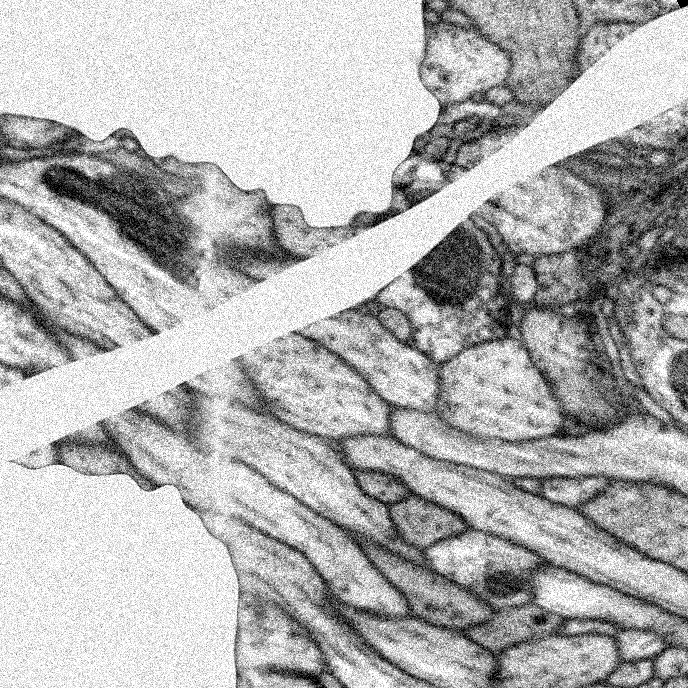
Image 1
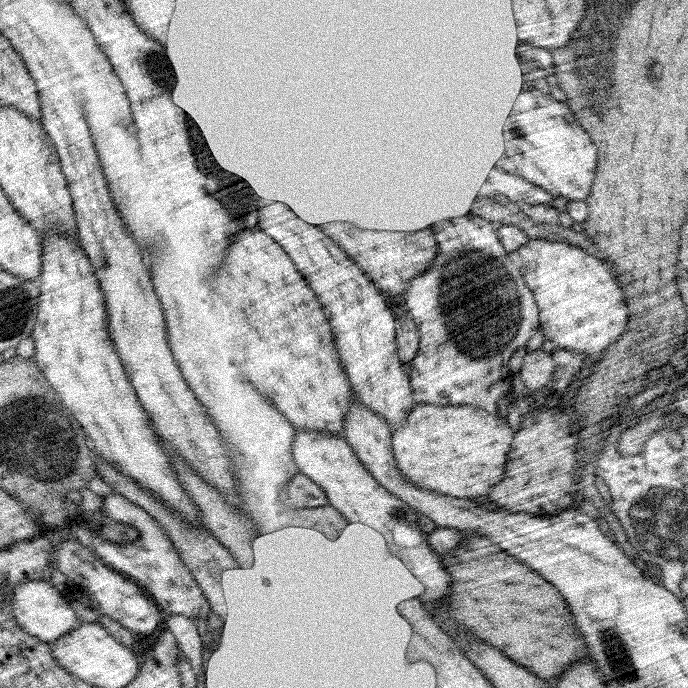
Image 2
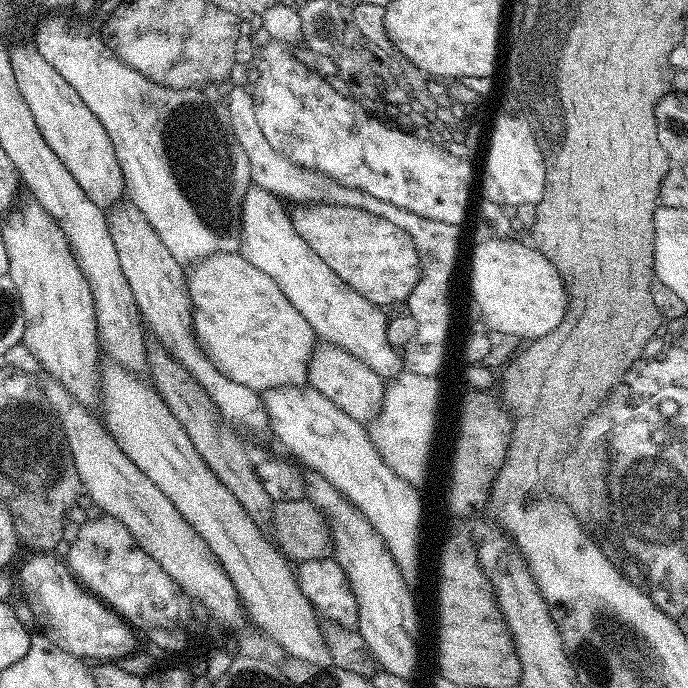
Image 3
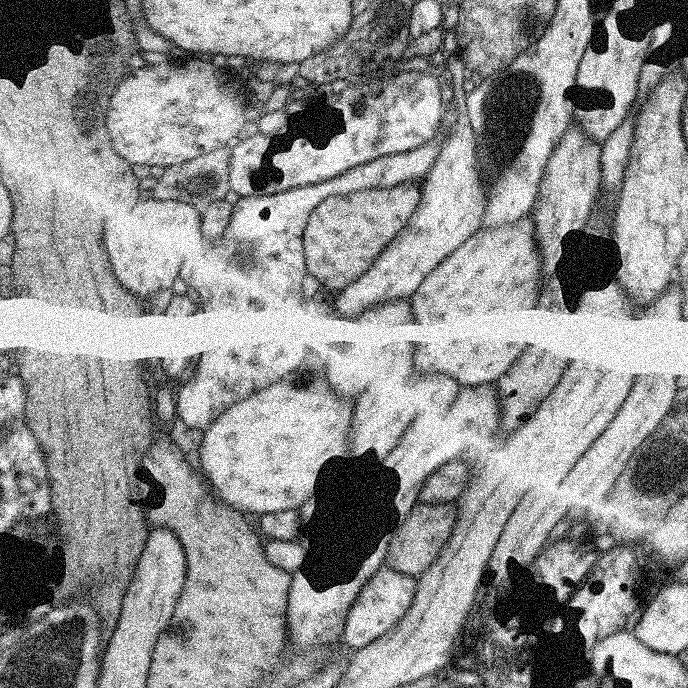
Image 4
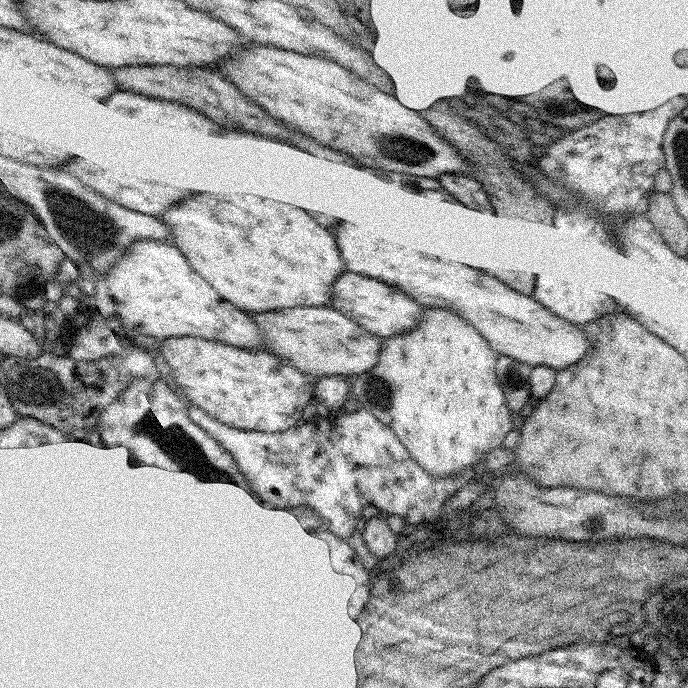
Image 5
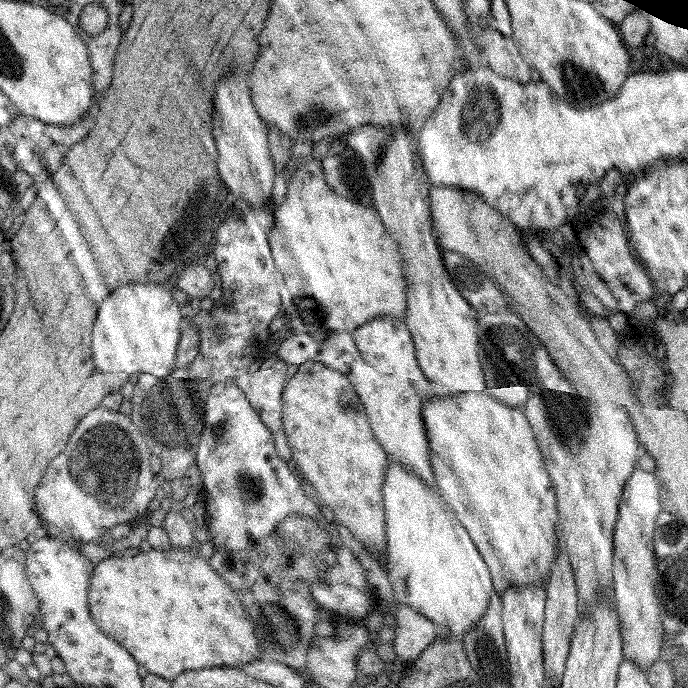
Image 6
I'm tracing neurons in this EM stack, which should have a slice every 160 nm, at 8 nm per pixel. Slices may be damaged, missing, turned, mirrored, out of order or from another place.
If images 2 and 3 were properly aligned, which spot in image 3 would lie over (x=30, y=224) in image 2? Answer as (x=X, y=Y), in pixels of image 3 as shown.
(x=8, y=244)

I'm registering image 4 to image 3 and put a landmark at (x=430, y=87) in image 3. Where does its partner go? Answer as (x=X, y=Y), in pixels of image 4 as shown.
(x=290, y=65)

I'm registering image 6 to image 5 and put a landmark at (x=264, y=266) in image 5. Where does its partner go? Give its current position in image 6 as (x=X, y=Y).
(x=460, y=442)

